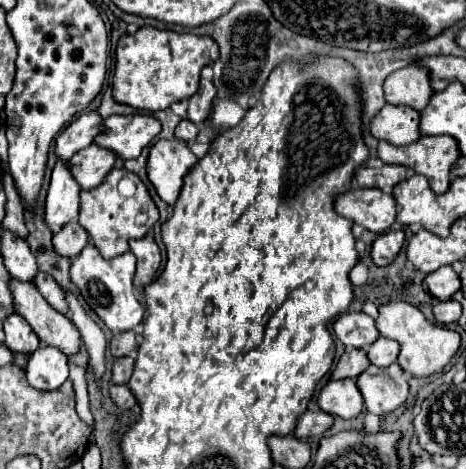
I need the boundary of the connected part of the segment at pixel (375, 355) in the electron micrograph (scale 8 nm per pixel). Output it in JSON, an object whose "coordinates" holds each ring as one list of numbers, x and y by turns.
{"coordinates":[[378,338,378,340,366,350,370,364,374,364,374,366,378,366,378,368,386,368,386,366,390,366,392,362,396,362,398,352,400,352,398,344,396,344,394,340,388,340,388,338]]}

